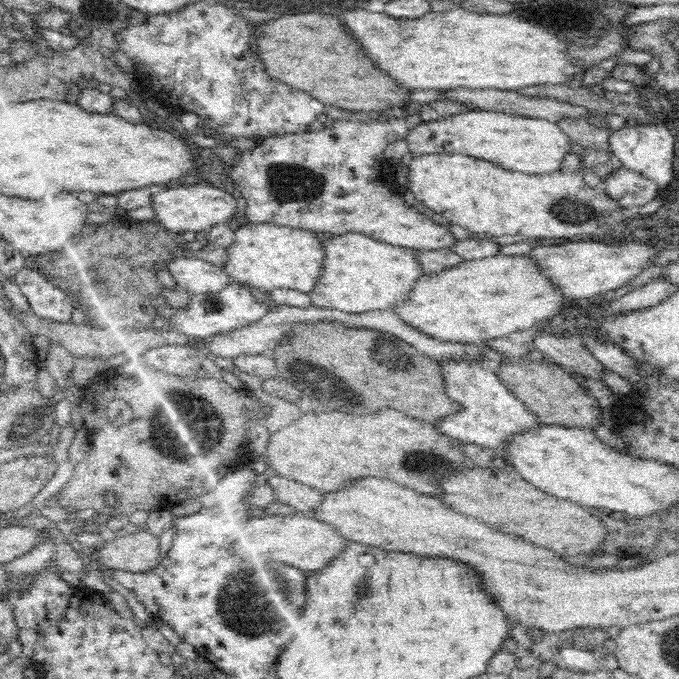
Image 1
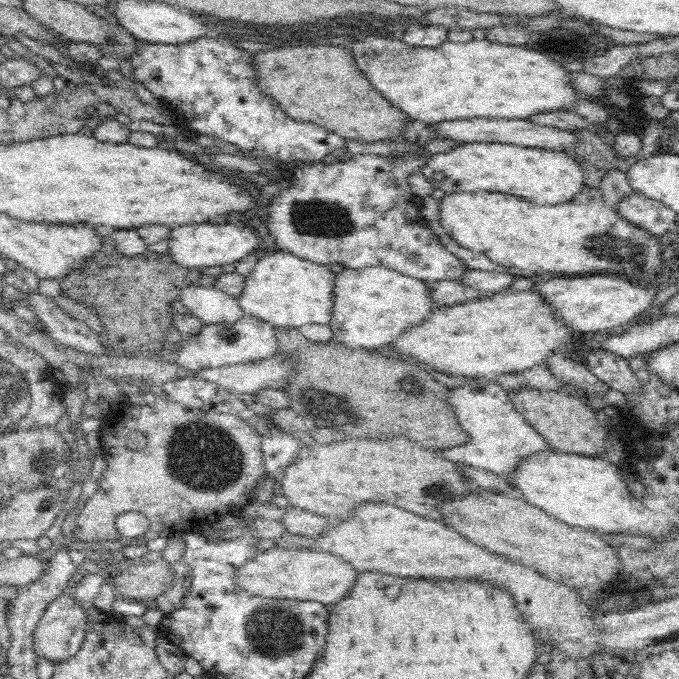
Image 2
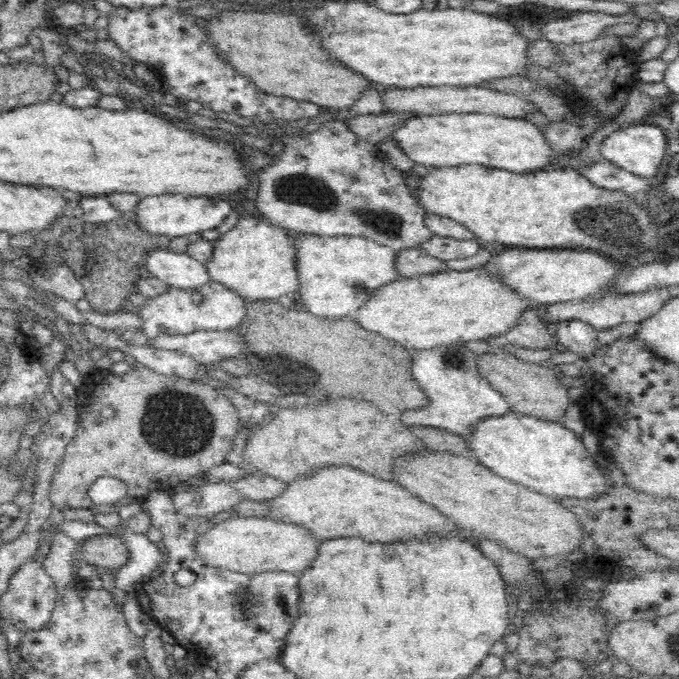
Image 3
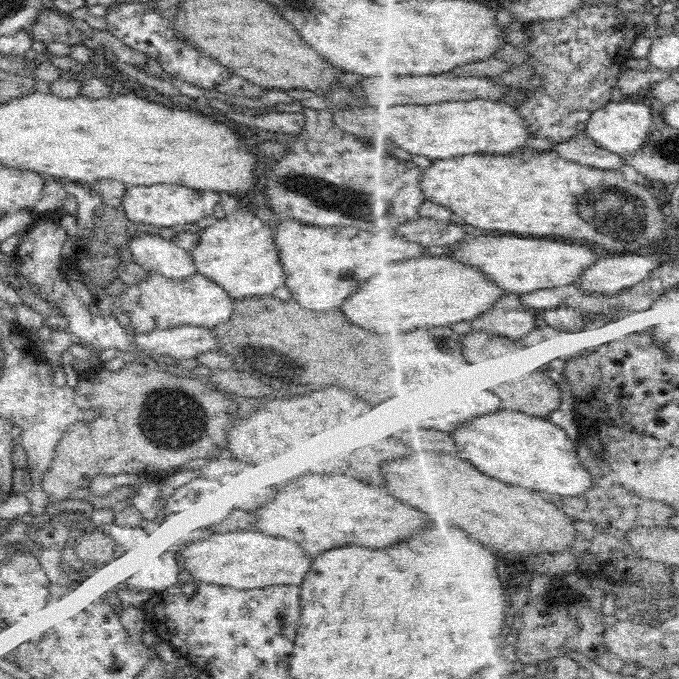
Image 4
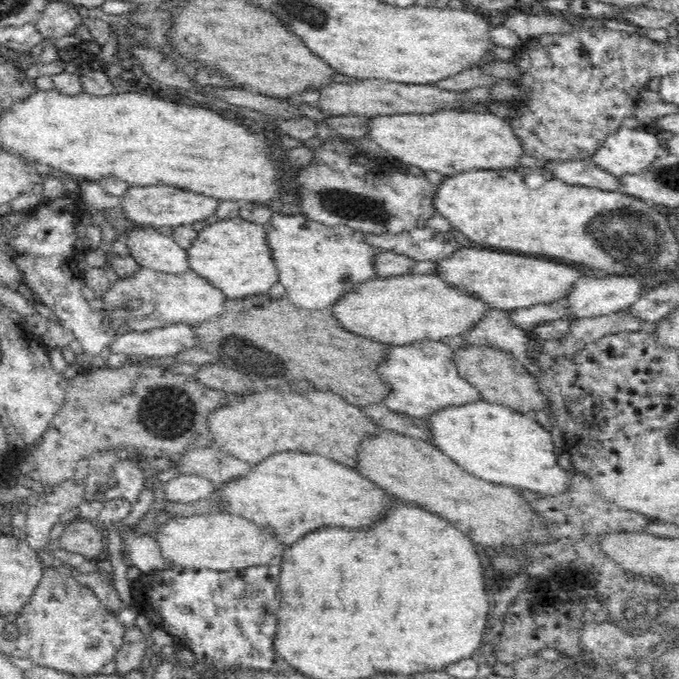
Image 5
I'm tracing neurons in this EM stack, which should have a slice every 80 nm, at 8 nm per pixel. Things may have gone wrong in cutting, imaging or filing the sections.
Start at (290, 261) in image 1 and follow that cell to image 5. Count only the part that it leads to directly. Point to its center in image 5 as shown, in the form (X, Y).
(236, 254)

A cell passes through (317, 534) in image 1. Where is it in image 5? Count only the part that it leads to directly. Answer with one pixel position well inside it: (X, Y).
(224, 542)

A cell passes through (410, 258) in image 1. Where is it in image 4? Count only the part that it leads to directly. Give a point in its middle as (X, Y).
(325, 267)

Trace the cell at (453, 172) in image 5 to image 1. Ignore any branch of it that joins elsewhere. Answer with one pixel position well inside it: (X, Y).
(519, 144)

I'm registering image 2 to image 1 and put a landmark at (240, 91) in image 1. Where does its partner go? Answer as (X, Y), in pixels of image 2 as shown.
(264, 126)

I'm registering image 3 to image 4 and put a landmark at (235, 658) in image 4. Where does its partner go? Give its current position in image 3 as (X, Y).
(229, 644)

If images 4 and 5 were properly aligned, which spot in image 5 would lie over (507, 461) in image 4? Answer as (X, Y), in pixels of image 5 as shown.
(497, 460)

